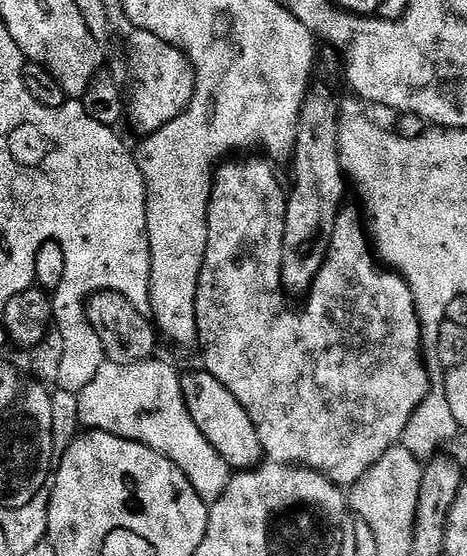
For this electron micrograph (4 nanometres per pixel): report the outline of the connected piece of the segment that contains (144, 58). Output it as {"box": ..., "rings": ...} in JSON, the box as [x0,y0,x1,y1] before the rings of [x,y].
{"box":[125,29,195,135],"rings":[[[135,29],[134,31],[131,31],[131,34],[127,37],[127,65],[131,68],[131,101],[129,97],[129,104],[125,109],[125,117],[127,121],[131,120],[131,129],[133,132],[139,133],[138,135],[146,135],[148,133],[161,131],[161,127],[165,127],[169,123],[173,123],[184,111],[187,110],[189,103],[195,94],[195,72],[193,71],[193,67],[189,63],[187,56],[184,55],[177,47],[173,47],[169,43],[165,43],[165,39],[161,39],[156,35],[156,33],[150,33],[144,29]]]}

